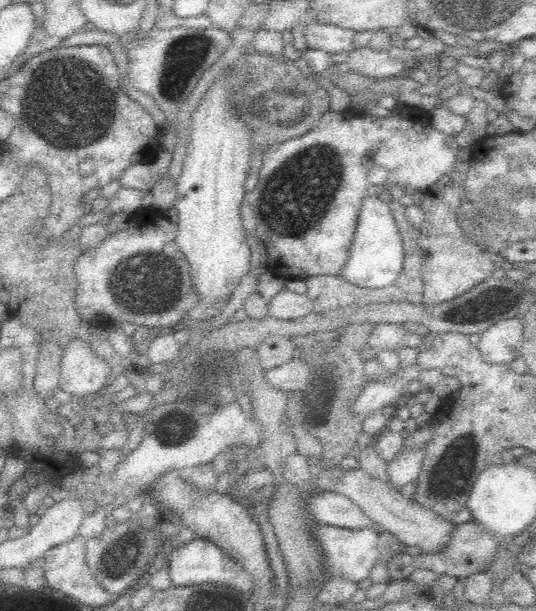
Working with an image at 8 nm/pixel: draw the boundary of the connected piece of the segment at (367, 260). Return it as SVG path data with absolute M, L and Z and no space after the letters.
M367 196L363 200L361 212L359 212L359 224L357 232L351 244L351 256L343 267L341 275L355 286L367 286L367 288L383 288L399 276L403 266L402 236L395 226L395 219L387 202L381 198Z

